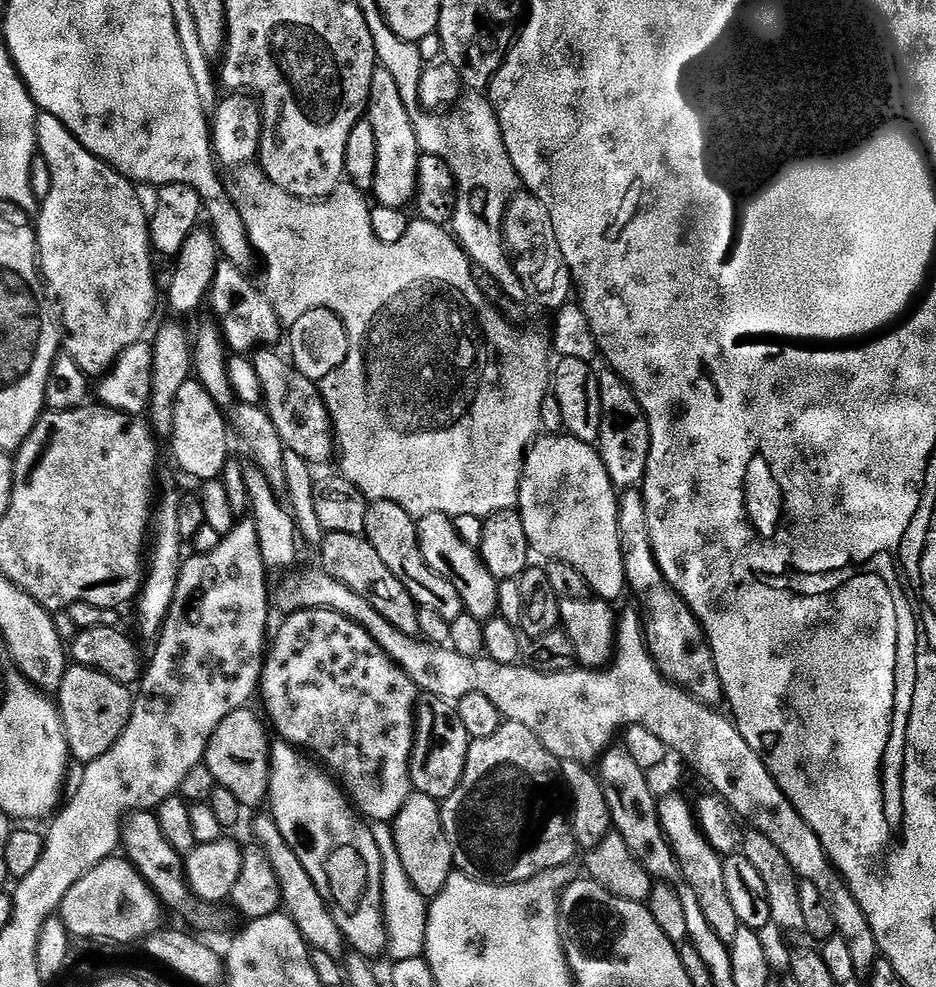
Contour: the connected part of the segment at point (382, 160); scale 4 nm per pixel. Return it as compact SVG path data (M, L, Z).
M384 66L377 67L371 80L371 96L388 96L388 104L384 104L384 108L380 108L380 100L376 100L376 108L368 105L366 113L367 123L372 123L369 124L370 130L376 139L376 181L372 187L374 193L376 192L375 203L403 209L406 204L413 203L418 189L412 184L412 176L419 178L422 153L415 134L414 116L407 105L400 108L400 112L388 112L392 104L400 104L404 100L398 82Z

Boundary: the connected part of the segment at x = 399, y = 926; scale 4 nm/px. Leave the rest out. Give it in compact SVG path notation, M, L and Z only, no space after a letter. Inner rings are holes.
M376 822L371 825L374 842L378 842L378 850L382 858L382 890L384 891L384 924L388 928L387 955L393 961L405 960L421 955L426 942L426 926L428 925L429 901L416 889L414 882L406 874L406 866L402 866L402 858L398 858L398 846L394 842L392 824Z

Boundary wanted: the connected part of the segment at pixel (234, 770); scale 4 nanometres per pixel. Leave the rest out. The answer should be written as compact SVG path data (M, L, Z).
M245 706L234 710L220 723L210 738L203 759L210 774L214 774L217 785L230 790L230 794L234 794L234 798L238 798L245 809L256 808L267 801L268 779L272 773L268 732L264 729L263 722L250 709L251 707Z

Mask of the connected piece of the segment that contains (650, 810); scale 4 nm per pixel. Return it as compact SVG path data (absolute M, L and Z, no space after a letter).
M624 750L605 752L598 767L600 767L598 777L603 784L606 802L612 815L612 827L626 842L626 846L632 851L632 856L638 863L644 865L649 876L657 881L679 881L681 879L679 862L660 824L658 796L653 791L649 773L640 769L638 763L634 762Z

